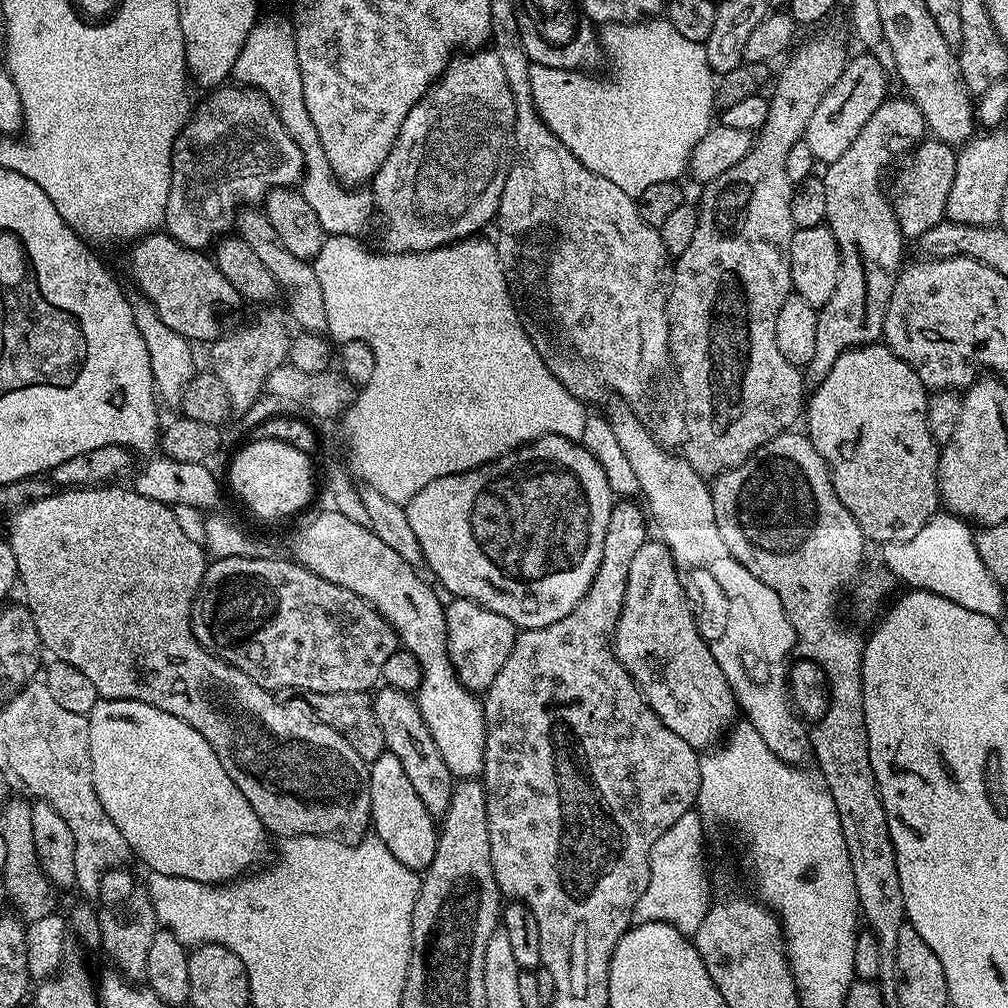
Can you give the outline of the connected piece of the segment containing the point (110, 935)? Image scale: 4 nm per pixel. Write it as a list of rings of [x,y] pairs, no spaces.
[[[127,867],[109,868],[100,876],[100,891],[98,893],[98,911],[96,917],[100,923],[99,947],[104,947],[106,955],[112,959],[111,967],[119,972],[126,980],[140,982],[144,980],[146,974],[146,953],[150,950],[150,941],[154,939],[154,934],[158,930],[154,906],[150,902],[147,883],[135,880],[128,873]]]

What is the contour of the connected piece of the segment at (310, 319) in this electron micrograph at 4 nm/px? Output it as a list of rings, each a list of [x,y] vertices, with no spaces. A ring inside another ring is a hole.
[[[244,206],[236,213],[235,227],[238,229],[238,236],[254,250],[259,261],[273,274],[279,284],[279,291],[283,299],[288,302],[287,315],[292,315],[291,323],[297,329],[323,333],[328,327],[326,322],[326,301],[322,298],[322,282],[318,282],[318,274],[314,274],[311,263],[302,258],[294,258],[286,246],[282,246],[282,241],[278,239],[278,234],[274,234],[274,226],[266,218],[266,214],[256,206]]]

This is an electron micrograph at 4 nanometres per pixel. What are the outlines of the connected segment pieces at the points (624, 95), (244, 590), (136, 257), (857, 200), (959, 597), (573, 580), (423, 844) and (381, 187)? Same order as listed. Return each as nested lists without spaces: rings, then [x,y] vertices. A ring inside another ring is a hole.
[[[649,18],[634,24],[605,24],[599,29],[598,39],[603,59],[606,62],[608,59],[608,64],[612,67],[612,73],[605,80],[590,76],[594,74],[589,74],[584,70],[533,64],[530,70],[530,94],[546,127],[559,138],[562,146],[566,146],[566,150],[570,150],[570,154],[574,154],[574,158],[578,158],[578,162],[582,162],[582,166],[586,166],[586,170],[594,170],[594,174],[598,174],[602,178],[610,178],[610,182],[614,182],[614,186],[619,186],[620,189],[626,190],[626,194],[638,198],[650,186],[657,185],[658,182],[679,181],[681,179],[679,176],[688,172],[688,160],[692,156],[694,146],[698,146],[698,142],[702,142],[702,138],[714,124],[716,80],[712,68],[708,65],[704,46],[698,42],[690,42],[690,38],[678,34],[678,30],[674,30],[674,26],[670,26],[667,18]]]
[[[244,557],[213,559],[205,567],[204,577],[198,586],[196,597],[192,600],[192,629],[198,642],[206,651],[213,652],[215,656],[222,658],[230,666],[242,670],[247,676],[254,678],[254,682],[258,682],[258,686],[268,689],[273,694],[280,694],[283,688],[297,688],[297,693],[300,694],[305,692],[368,692],[381,683],[382,666],[386,666],[390,654],[398,651],[396,631],[390,626],[390,622],[386,622],[386,618],[382,618],[382,614],[378,614],[378,610],[370,601],[363,600],[358,594],[354,594],[354,590],[346,590],[346,586],[326,582],[326,578],[306,570],[302,565],[288,558],[272,561]]]
[[[163,230],[141,236],[131,248],[132,276],[140,287],[137,288],[139,295],[145,296],[154,310],[158,310],[158,318],[174,334],[190,342],[219,340],[226,328],[224,323],[239,310],[242,299],[229,279],[219,272],[215,259],[201,249],[179,244]]]
[[[886,98],[862,134],[850,142],[850,150],[823,169],[826,186],[826,218],[824,223],[834,234],[840,250],[838,286],[830,294],[830,302],[818,309],[817,347],[806,369],[806,380],[815,386],[826,378],[830,366],[850,348],[877,343],[884,334],[886,306],[894,290],[896,277],[902,271],[900,258],[906,238],[900,233],[900,223],[892,209],[886,188],[880,185],[884,168],[892,164],[899,152],[911,153],[925,139],[926,125],[918,106],[907,98]]]
[[[932,516],[930,522],[926,522],[926,526],[922,526],[914,538],[910,538],[910,542],[883,545],[882,552],[889,570],[913,589],[950,598],[950,602],[966,606],[966,610],[974,610],[974,614],[986,614],[986,618],[1003,621],[1005,589],[996,583],[982,558],[978,558],[973,529],[959,516]]]
[[[558,434],[539,436],[537,440],[532,440],[521,448],[513,448],[511,452],[471,472],[460,472],[457,476],[446,478],[434,478],[430,486],[413,494],[406,501],[410,530],[414,530],[414,535],[418,538],[418,546],[422,546],[427,571],[432,571],[440,579],[439,587],[452,592],[448,594],[453,597],[473,600],[486,606],[486,610],[494,610],[494,614],[502,614],[502,618],[506,618],[520,630],[550,626],[566,618],[566,614],[570,614],[574,606],[578,606],[586,590],[590,590],[590,582],[594,582],[594,574],[598,574],[598,566],[602,562],[602,546],[606,542],[606,526],[610,526],[610,514],[614,503],[612,484],[608,481],[607,470],[600,465],[599,458],[590,449],[583,448],[584,446],[583,443],[562,438]]]
[[[387,750],[376,760],[371,761],[368,777],[370,778],[370,806],[372,807],[371,827],[374,834],[382,842],[386,842],[386,850],[402,862],[402,866],[410,866],[417,874],[434,862],[436,853],[437,821],[428,813],[418,798],[418,790],[410,783],[402,762],[394,758]]]
[[[472,50],[449,60],[440,79],[406,114],[394,146],[370,181],[377,213],[384,212],[384,248],[425,252],[477,235],[496,219],[516,142],[516,103],[502,61],[491,50]]]

